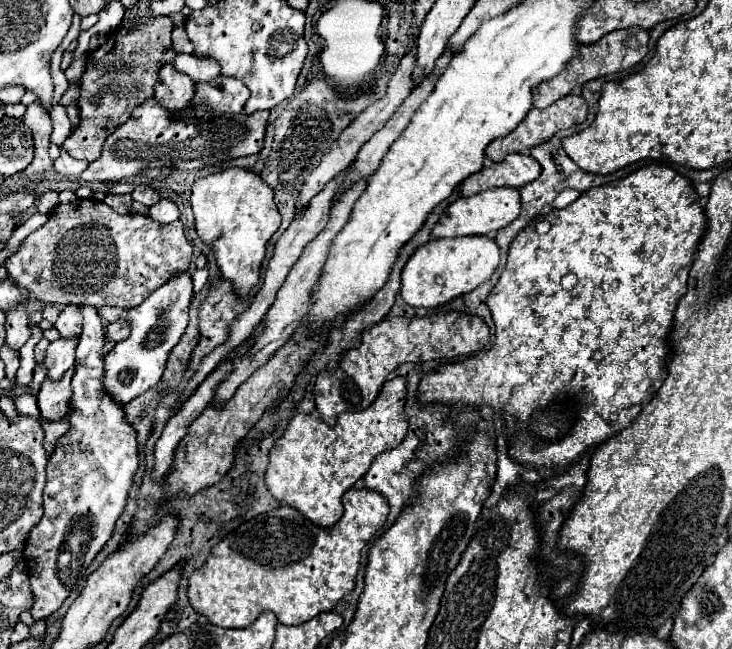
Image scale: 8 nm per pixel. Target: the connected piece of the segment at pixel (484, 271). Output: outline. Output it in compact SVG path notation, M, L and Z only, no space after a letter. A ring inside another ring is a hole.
M462 236L462 240L432 240L420 246L402 270L400 296L414 308L436 308L484 284L500 262L498 246L492 238Z

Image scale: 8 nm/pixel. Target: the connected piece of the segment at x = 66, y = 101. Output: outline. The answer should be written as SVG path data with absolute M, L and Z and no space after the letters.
M78 80L78 82L74 82L74 84L70 84L70 88L66 90L66 94L62 96L62 105L76 106L78 96L80 96L80 80Z

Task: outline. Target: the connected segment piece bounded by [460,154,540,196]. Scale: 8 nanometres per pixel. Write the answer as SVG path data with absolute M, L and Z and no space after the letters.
M510 154L502 162L482 168L480 172L466 178L460 186L460 196L474 196L482 190L508 186L520 188L540 176L540 164L528 154Z

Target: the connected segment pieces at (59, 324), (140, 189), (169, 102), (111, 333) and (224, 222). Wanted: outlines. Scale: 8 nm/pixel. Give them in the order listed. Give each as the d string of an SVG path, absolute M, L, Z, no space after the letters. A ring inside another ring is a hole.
M74 304L66 306L54 326L56 326L56 330L60 332L62 338L80 338L80 334L82 334L80 306L74 306Z
M136 186L136 190L132 192L132 198L144 206L154 206L160 200L160 192L152 186Z
M166 64L158 72L154 96L166 110L182 110L194 96L194 82L176 72L172 64Z
M118 320L108 326L106 342L122 342L128 338L128 332L130 332L130 326L126 324L126 320Z
M228 168L192 184L190 206L196 218L196 232L206 246L214 246L216 262L226 280L234 284L240 298L260 280L260 264L266 254L266 242L280 226L280 214L274 204L272 188L252 170Z

